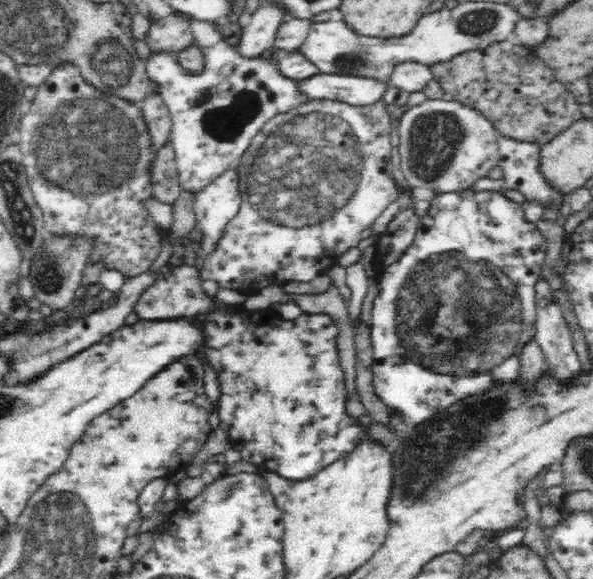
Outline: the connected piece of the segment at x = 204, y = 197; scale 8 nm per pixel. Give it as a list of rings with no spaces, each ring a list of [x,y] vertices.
[[[239,163],[233,167],[231,165],[219,176],[216,176],[205,188],[195,193],[195,214],[196,222],[199,222],[202,239],[200,240],[201,257],[207,257],[213,254],[219,246],[219,240],[227,228],[227,224],[233,220],[233,217],[239,212],[242,203],[241,189],[239,188]]]

